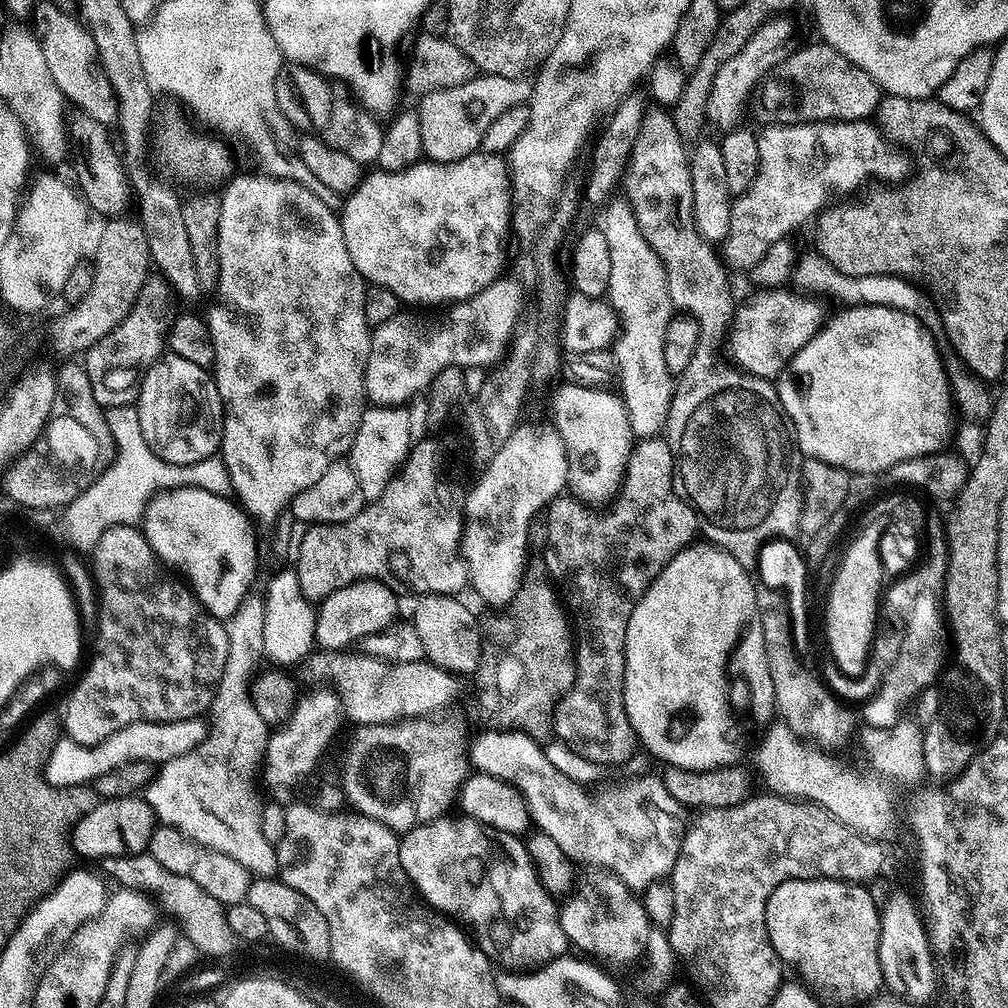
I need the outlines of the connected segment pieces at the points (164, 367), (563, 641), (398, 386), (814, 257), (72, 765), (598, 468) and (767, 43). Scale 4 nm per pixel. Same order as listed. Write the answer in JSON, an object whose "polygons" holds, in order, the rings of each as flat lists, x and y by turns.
{"polygons":[[[165,354,159,360,148,367,148,371,143,373,142,379,138,385,138,395,135,397,134,406,138,410,138,422,142,426,142,438,146,438,146,442,150,446,150,450,154,450,154,454,158,454,158,458,162,458,168,464,193,464,194,462,202,462,206,458,217,455,220,450,220,439,222,438,222,430,224,429,224,403,220,401,220,395,216,389,216,381,213,373,202,366,194,366,194,362,186,362,186,358]],[[540,513,530,520,527,527,529,549,536,554,531,555,525,563,523,578,511,604,496,614,493,620,483,621,480,661,474,673,476,704,480,707,481,718,488,723,485,725,502,732,521,732,537,742,547,741,553,735,556,706,576,681,574,633,570,627,570,617,551,581,543,555,538,554,543,551,548,536,547,517]],[[508,279,494,281,477,296,453,303,440,310,445,312,440,312,437,316,427,316,424,313,427,311,424,310,401,310,394,314,394,318,386,318,386,322,375,325,371,329,370,358,364,371,365,397,376,406,404,406,409,403,407,400,411,396,416,396,419,392,421,395,428,389,438,370,446,370,446,366,487,369,488,364,498,363,508,348,508,339,516,332,516,323,524,308,524,292,520,289,519,282]],[[817,252,804,253,797,259,797,264,793,273,795,281,799,281,803,289,812,291,816,294,828,294,842,301,847,307,856,307,858,305,886,306,887,308,900,309,903,312,909,312,912,315,925,315,926,306,928,307,927,297,921,292,921,289,900,276,894,275,860,275,852,276,842,274,835,270,830,262]],[[199,716,178,722,150,722,135,720,130,726,122,726,110,738,97,744,79,744,67,738,57,740,44,765,44,775,54,786,91,785,98,777,108,775,118,767,132,762,150,762,154,765,168,764,182,754,190,754,208,736,208,725]],[[567,382,561,385,552,396,551,423,562,438,568,459,567,491,585,505,607,505,620,491,632,453,634,437,628,411,615,391,583,388]],[[784,14,773,15,753,34,750,42,730,58,730,62,722,62,718,74,714,74,714,86,710,86,708,99,708,119,713,125,721,124,724,130,735,129,741,123,740,114,745,112,756,85,797,47,796,28,787,19,789,17]]]}

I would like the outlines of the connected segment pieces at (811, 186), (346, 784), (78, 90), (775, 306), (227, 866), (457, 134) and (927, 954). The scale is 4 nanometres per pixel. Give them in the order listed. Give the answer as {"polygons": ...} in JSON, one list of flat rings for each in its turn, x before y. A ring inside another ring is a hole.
{"polygons":[[[822,120,815,124,774,124,761,127,755,139,759,156,756,176,752,184,732,200,730,228,728,235,722,241,722,247,724,247,722,256,729,269,749,270,755,266,774,242,789,239,795,228,802,227,808,219,809,223,829,203,828,195,835,188,840,192,848,192,844,194,852,194,855,193,852,191,867,176,877,176,880,182,896,182,905,175,905,157,894,150,893,145,885,139,879,127,868,120,847,122]],[[401,718,391,724,366,724,355,729,356,733,348,740,344,748,344,761,340,764,340,772,344,775,342,787,347,800,353,809,361,816,382,822,397,834,403,834,415,828,418,824,429,824,438,820,449,811,448,807,455,805,458,800,460,787,470,775,470,740,464,737,464,732,456,724,439,724,436,718]],[[48,4,39,9,44,19,44,36,40,40,45,52,46,63,50,66,51,77,58,84,67,103,83,115,94,118,98,122,112,126,117,123,116,95,106,78,104,69,100,66,100,55,94,46,94,38,87,27,79,19,67,16,60,8]],[[781,286,776,288,766,288,763,290,756,290,752,293,753,296,749,300,740,300,738,307,732,318,732,327,726,337,727,343,730,345,732,343,732,356,731,359,735,361,739,367,743,368,745,372,749,372,751,376,763,376,765,378,776,378,779,377,780,373,783,372,785,366,788,364,789,360,794,358,794,354,798,354,798,350,802,350,802,346,806,346,806,342,810,342,810,338,814,338,814,334,820,331,826,323,826,315,824,316,824,308,819,304,817,297,812,294,802,294,806,296,799,296,796,292,787,292,788,288]],[[157,826,152,831,147,853,161,866,166,866,166,870,182,874,182,878,192,879,197,886,202,886,202,890,206,890,206,894,218,898,218,902,226,906,248,899,248,891,254,877,246,870,246,866,242,866,242,862,234,862,230,854,218,854,218,850,210,850,206,846,195,844,191,838,176,828]],[[478,74,462,86,426,93,418,100,424,156,433,164,449,164,481,151,482,134,486,134,490,122,494,122,498,114,510,110,510,106,527,104,531,95,532,86,527,79,487,74]],[[893,891,889,901,880,908,880,937,878,938,878,962,882,966,884,988,897,1000,907,1001,909,1005,924,1004,938,992,938,969,928,944,928,929,924,927,924,917,918,911,918,904,906,893]]]}

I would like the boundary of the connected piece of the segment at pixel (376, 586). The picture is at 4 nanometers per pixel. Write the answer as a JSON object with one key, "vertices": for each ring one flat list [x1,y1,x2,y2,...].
{"vertices":[[356,580,334,590,319,601,316,614,316,644,324,650,344,650,355,642,362,642,370,634,383,632,397,623,397,593,381,580]]}

